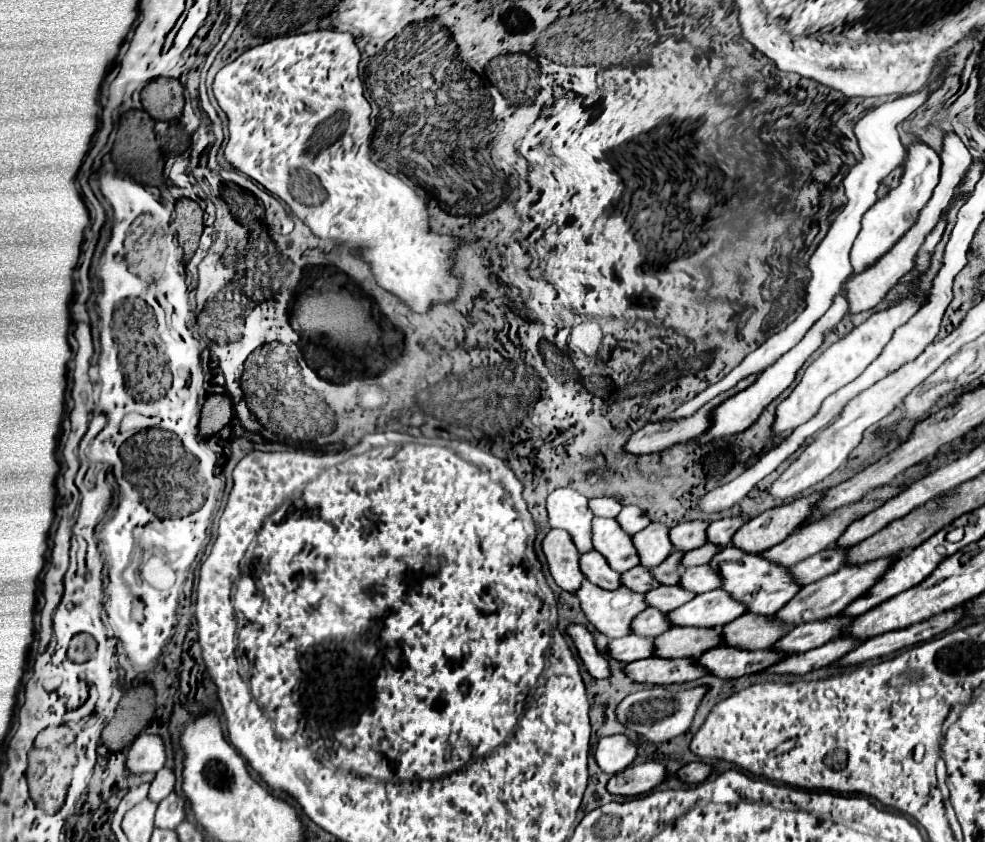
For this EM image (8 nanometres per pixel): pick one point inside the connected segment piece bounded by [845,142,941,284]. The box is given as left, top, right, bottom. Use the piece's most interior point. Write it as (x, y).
(887, 220)

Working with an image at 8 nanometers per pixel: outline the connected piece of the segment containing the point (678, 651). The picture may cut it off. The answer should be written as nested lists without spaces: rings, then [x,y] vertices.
[[[671,628],[653,642],[655,658],[699,658],[703,652],[721,644],[721,628]]]

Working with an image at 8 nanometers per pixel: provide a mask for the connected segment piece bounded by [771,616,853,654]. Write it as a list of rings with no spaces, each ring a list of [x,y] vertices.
[[[831,616],[825,620],[801,624],[797,628],[789,630],[787,634],[783,634],[783,638],[779,638],[779,642],[775,642],[771,646],[771,650],[791,650],[791,654],[801,654],[801,652],[813,650],[813,648],[823,646],[825,642],[831,642],[833,638],[837,638],[839,630],[845,628],[847,624],[851,624],[851,620],[853,618]]]

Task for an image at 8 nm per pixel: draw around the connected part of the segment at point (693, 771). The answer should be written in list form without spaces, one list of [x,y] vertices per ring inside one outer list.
[[[691,762],[677,770],[677,778],[685,784],[701,784],[703,780],[707,780],[709,774],[711,774],[711,766],[703,762]]]

